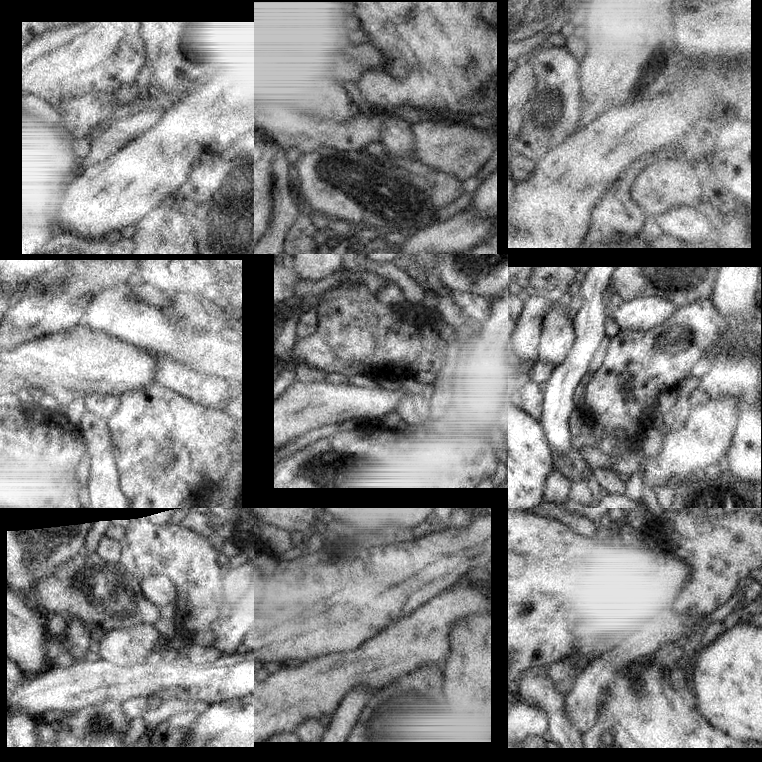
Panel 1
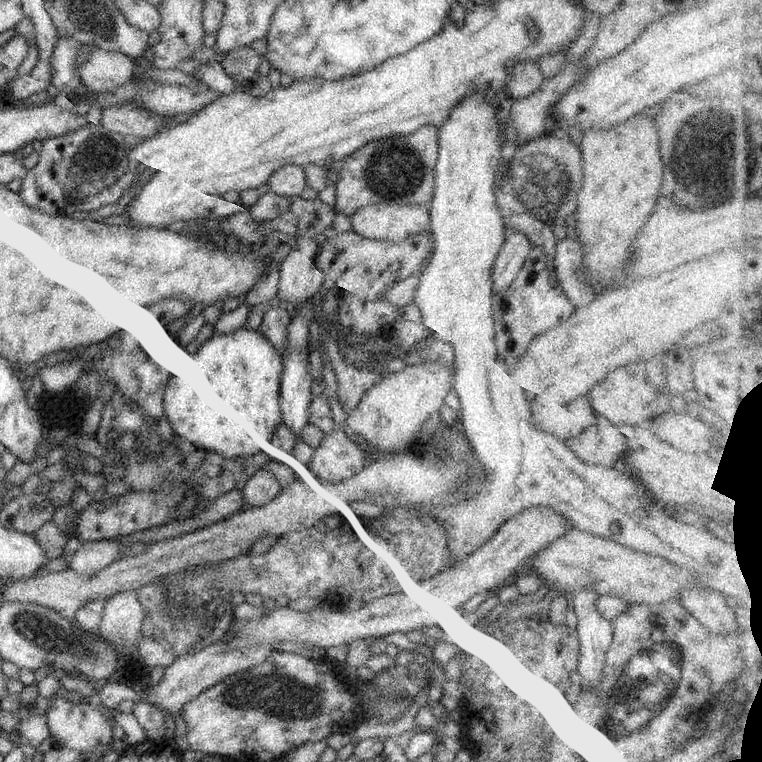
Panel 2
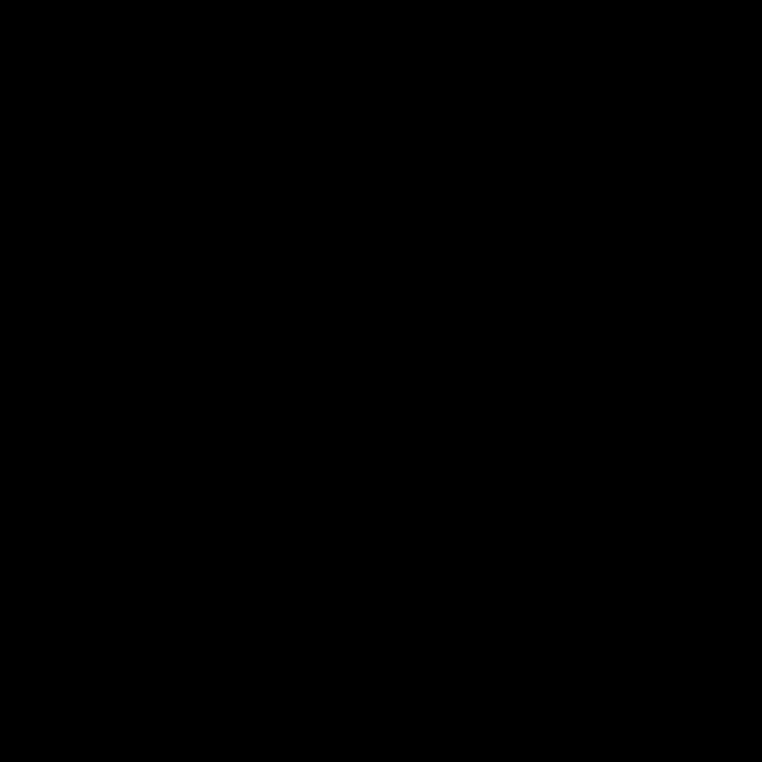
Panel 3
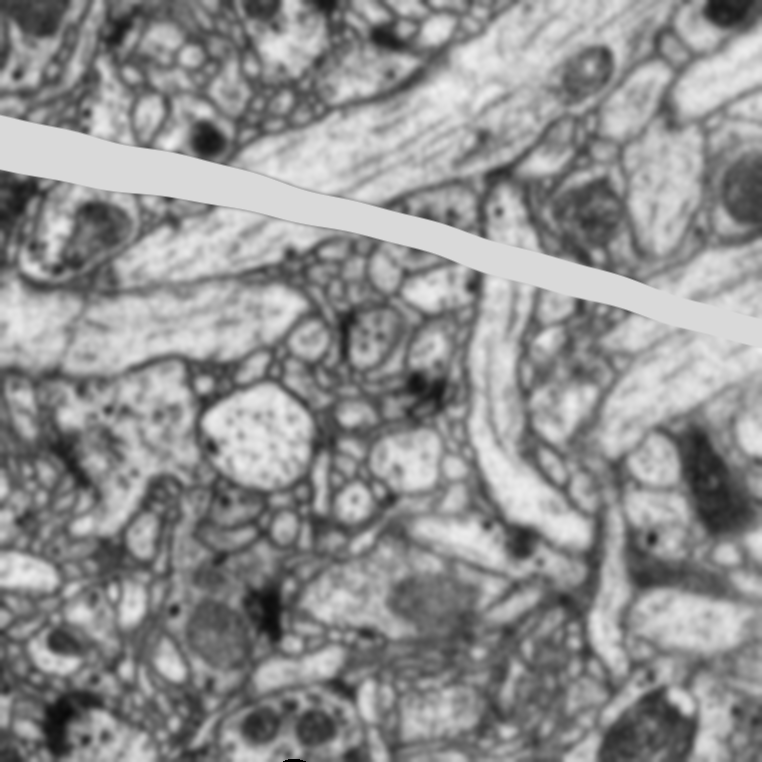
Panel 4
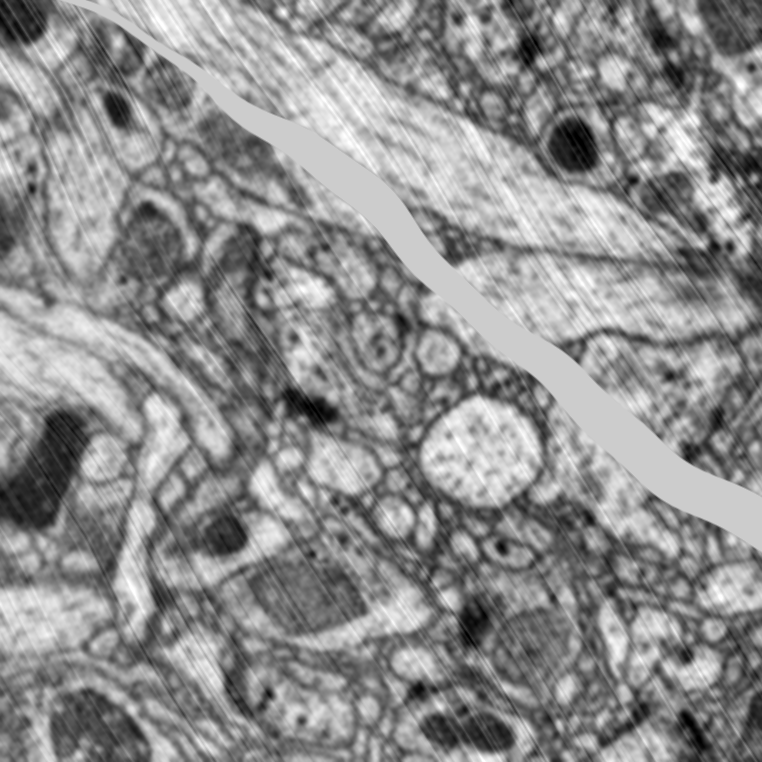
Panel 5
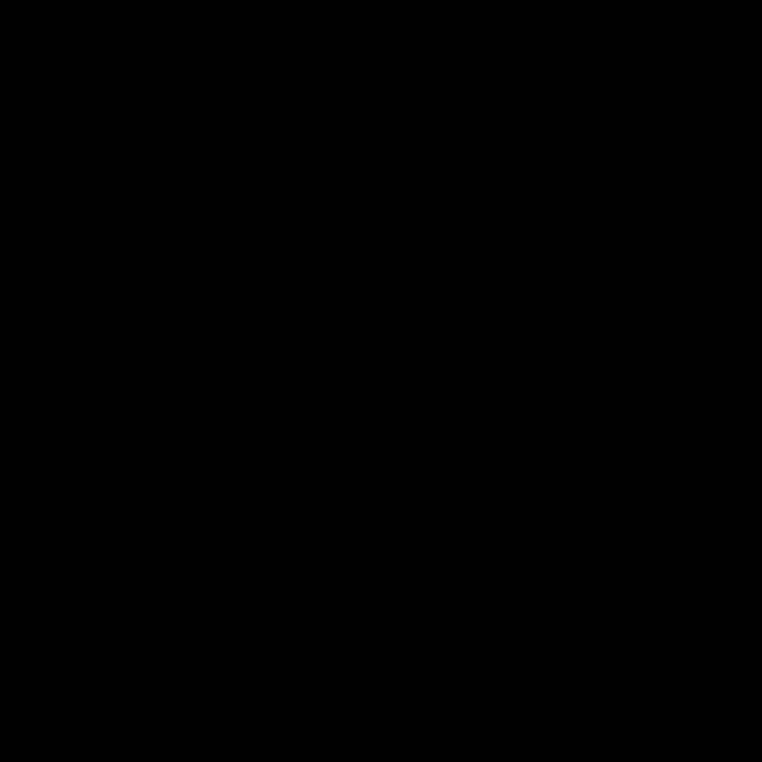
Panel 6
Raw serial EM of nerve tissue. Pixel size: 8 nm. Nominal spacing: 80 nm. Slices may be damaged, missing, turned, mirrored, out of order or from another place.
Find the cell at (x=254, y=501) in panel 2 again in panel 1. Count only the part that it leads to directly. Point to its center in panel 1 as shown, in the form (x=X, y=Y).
(x=321, y=255)

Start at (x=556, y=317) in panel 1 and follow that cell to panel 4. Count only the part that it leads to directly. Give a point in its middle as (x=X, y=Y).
(x=310, y=340)

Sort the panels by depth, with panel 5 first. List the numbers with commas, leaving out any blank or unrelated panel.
5, 4, 2, 1

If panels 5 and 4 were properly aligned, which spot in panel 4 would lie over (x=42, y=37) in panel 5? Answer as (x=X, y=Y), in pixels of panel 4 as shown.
(x=719, y=27)

